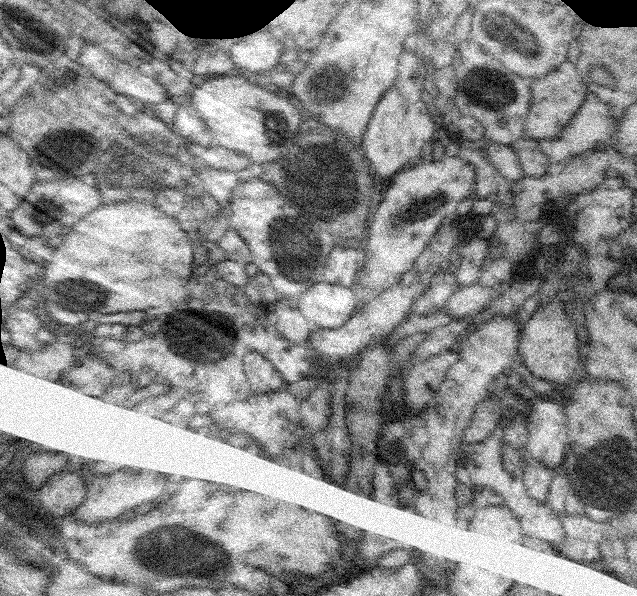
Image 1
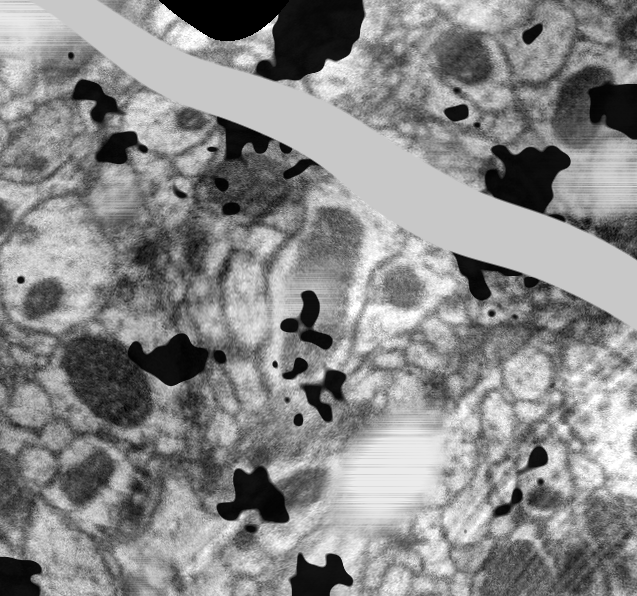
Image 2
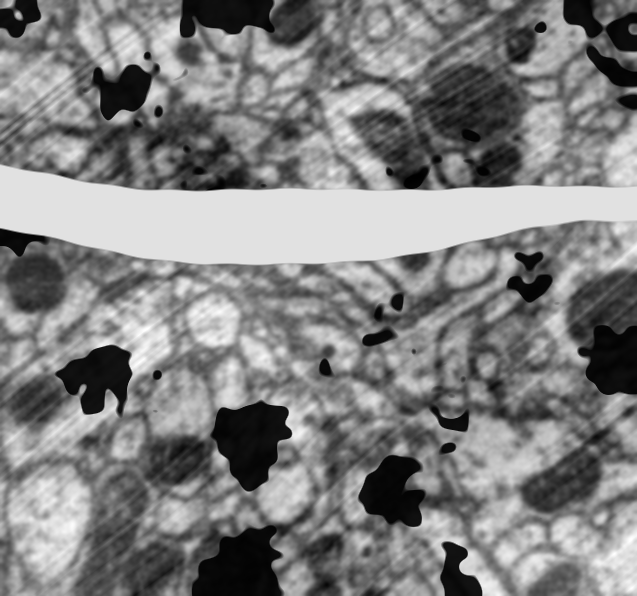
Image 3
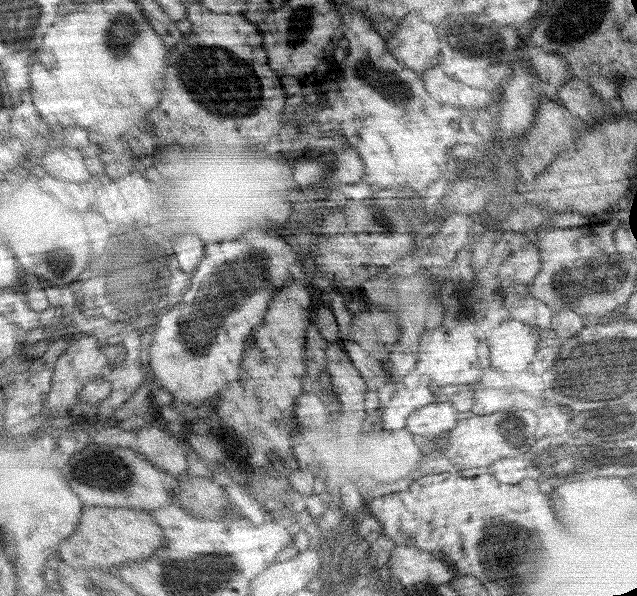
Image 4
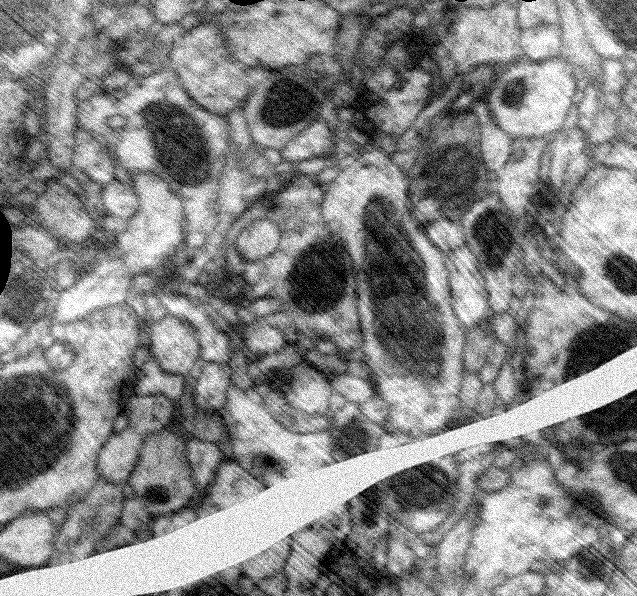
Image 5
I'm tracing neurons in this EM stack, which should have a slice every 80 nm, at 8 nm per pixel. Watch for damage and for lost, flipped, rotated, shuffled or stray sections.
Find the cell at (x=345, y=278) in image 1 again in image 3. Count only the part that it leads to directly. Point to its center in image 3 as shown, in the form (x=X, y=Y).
(x=456, y=171)

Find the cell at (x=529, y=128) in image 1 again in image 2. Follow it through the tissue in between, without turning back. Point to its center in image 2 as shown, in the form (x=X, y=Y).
(x=537, y=51)

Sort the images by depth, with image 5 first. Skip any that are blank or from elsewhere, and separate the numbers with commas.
5, 2, 4, 3, 1

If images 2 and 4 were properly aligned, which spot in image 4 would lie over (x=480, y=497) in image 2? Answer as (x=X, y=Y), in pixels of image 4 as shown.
(x=492, y=373)

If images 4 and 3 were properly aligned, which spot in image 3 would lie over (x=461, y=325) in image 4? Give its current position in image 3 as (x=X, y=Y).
(x=320, y=436)

